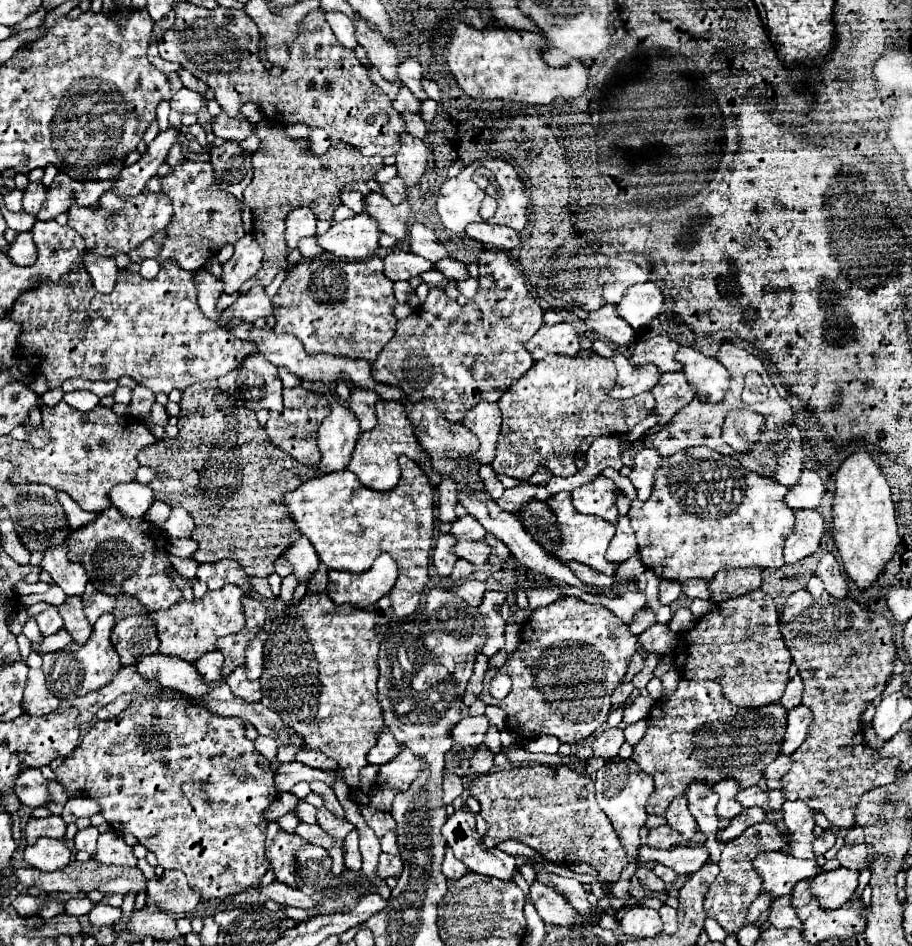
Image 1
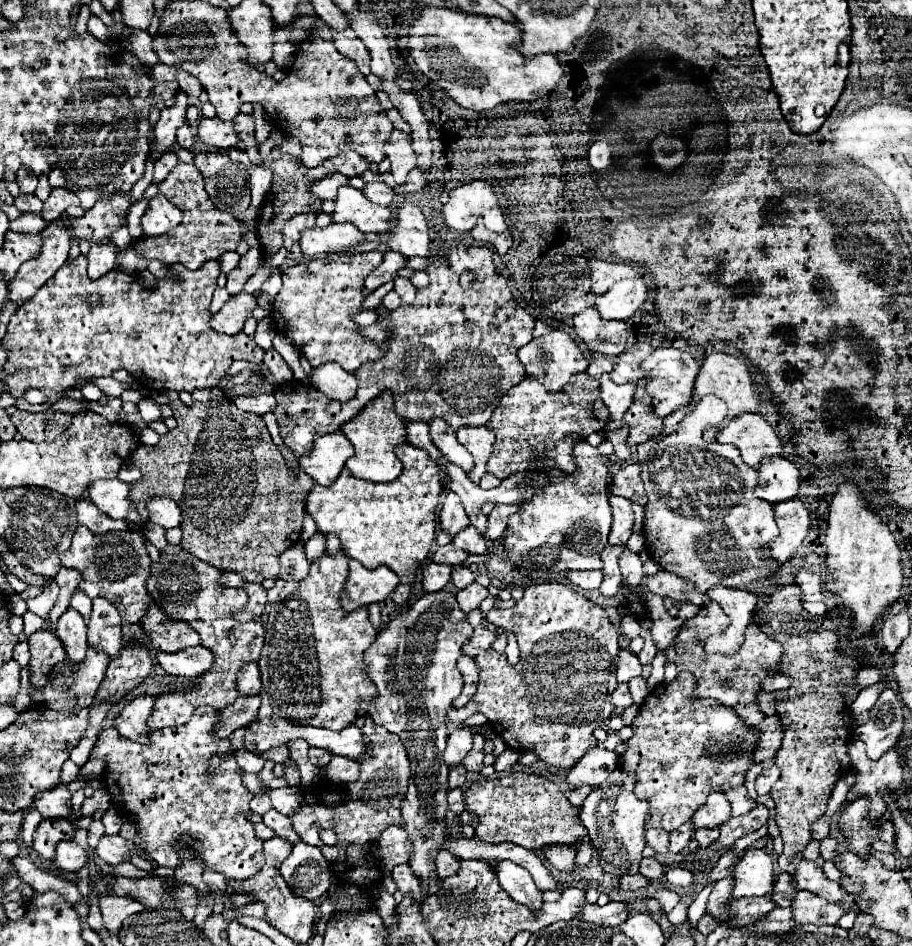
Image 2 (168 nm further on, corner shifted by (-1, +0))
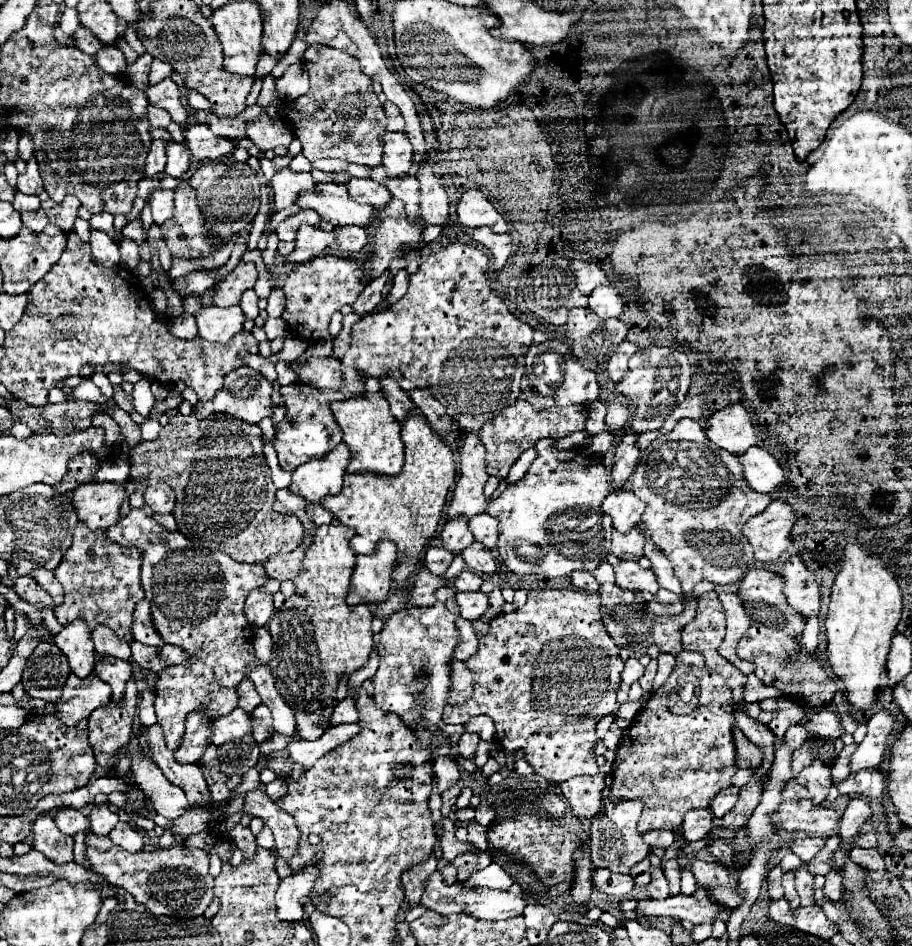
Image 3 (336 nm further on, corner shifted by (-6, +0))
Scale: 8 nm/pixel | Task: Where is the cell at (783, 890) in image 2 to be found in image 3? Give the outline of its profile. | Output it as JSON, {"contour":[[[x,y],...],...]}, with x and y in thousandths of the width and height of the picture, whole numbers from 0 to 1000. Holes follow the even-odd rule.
{"contour":[[[854,914],[848,916],[843,922],[841,922],[841,926],[839,926],[839,930],[841,930],[841,943],[843,943],[843,947],[848,949],[848,951],[854,951],[854,949],[859,949],[859,937],[856,937],[856,926],[860,923]]]}

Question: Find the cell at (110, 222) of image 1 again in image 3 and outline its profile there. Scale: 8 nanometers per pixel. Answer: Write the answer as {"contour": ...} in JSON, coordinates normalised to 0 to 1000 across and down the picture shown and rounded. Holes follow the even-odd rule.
{"contour":[[[170,201],[163,216],[168,222],[170,237],[179,237],[190,226],[190,201]]]}

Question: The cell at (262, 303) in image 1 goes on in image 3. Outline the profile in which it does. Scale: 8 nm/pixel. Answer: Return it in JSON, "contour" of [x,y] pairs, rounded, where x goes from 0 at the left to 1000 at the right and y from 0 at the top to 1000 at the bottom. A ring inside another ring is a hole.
{"contour":[[[227,323],[214,332],[218,355],[229,362],[251,362],[262,349],[266,349],[266,330],[262,323],[236,326]]]}

